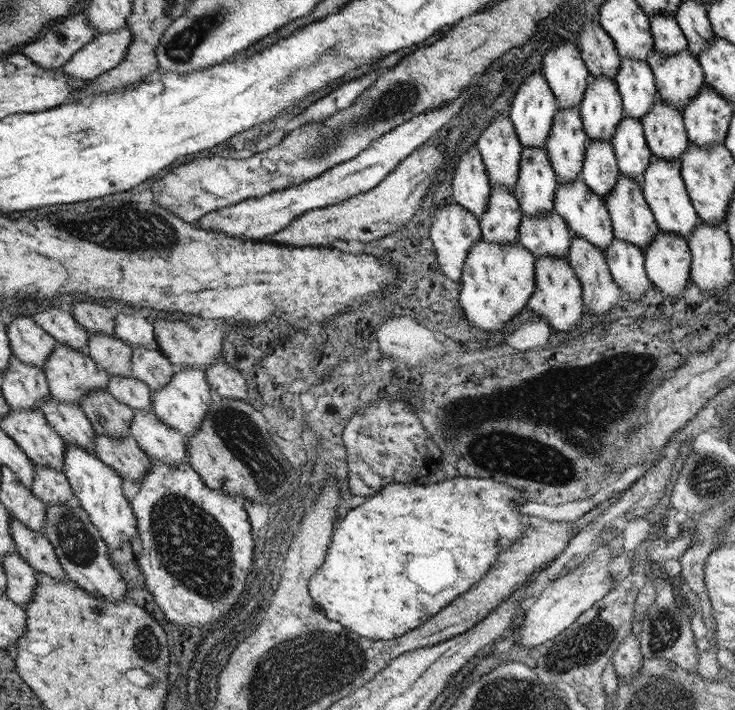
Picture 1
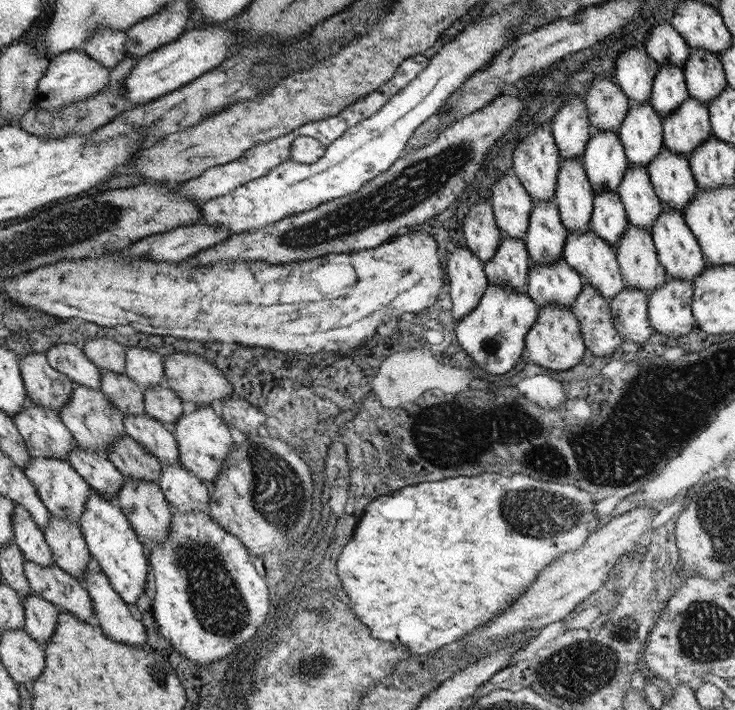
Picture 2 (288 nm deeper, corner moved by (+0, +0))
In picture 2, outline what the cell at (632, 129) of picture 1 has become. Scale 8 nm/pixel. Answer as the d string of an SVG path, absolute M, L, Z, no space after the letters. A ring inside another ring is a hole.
M629 166L617 190L617 196L625 208L627 222L645 228L651 234L651 226L657 222L659 214L663 214L663 204L653 190L647 168Z

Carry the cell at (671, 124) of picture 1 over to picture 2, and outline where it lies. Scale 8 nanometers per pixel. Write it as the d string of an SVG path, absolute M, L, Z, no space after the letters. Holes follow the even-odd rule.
M663 146L655 160L647 166L647 172L663 208L675 212L687 210L697 194L697 180L691 172L689 158Z

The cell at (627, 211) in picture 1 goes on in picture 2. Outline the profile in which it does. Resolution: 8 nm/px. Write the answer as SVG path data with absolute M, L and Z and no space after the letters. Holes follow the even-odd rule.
M627 222L627 230L621 236L619 246L615 246L615 254L625 286L639 288L647 294L665 286L667 274L659 262L649 230Z

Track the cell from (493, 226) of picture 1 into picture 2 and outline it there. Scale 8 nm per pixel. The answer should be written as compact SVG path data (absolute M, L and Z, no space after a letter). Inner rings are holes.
M501 236L501 244L495 252L495 258L485 264L487 284L511 286L515 290L525 292L529 284L529 268L531 258L525 242L519 238Z

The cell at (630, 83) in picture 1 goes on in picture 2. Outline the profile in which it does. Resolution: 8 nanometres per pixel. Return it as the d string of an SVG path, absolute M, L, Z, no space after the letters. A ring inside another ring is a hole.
M633 102L617 136L625 146L629 166L649 166L663 148L663 126L651 102Z

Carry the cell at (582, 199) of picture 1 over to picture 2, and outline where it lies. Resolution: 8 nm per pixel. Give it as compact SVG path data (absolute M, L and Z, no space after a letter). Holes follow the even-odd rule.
M577 230L567 232L567 244L565 244L565 250L563 250L563 260L573 270L577 270L583 280L587 280L591 286L595 286L595 290L605 300L611 300L625 290L625 280L621 276L621 268L619 268L615 250L609 246L609 242L605 242L601 236L597 236L591 230L589 232L577 232Z

